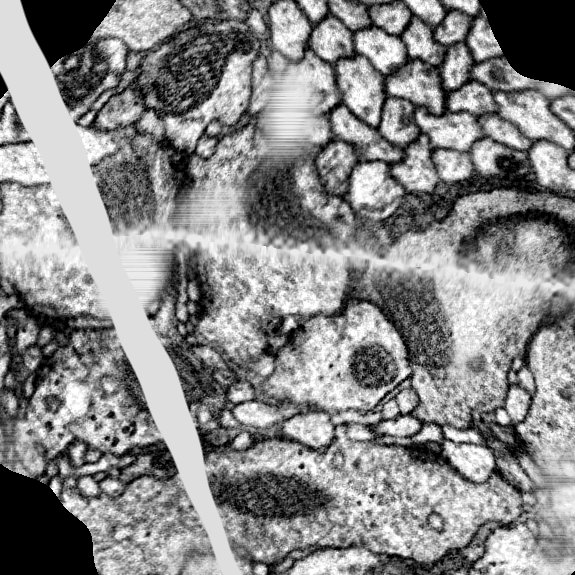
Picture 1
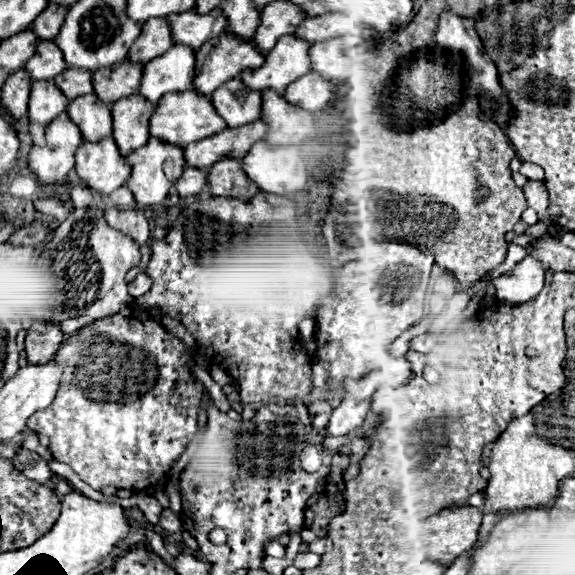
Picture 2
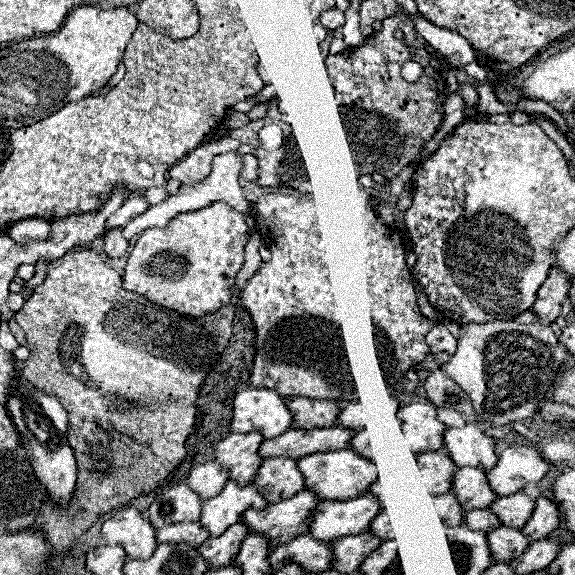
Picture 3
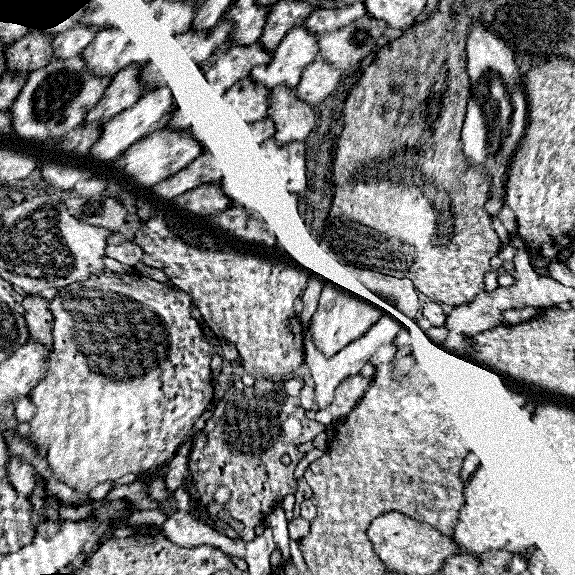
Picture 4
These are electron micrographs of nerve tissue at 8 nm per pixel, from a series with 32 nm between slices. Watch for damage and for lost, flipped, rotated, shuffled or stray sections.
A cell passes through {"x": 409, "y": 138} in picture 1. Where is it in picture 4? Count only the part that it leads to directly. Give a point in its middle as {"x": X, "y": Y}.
{"x": 250, "y": 104}

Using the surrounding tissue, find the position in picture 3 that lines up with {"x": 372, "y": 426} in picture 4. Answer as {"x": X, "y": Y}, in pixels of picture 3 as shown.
{"x": 176, "y": 126}

